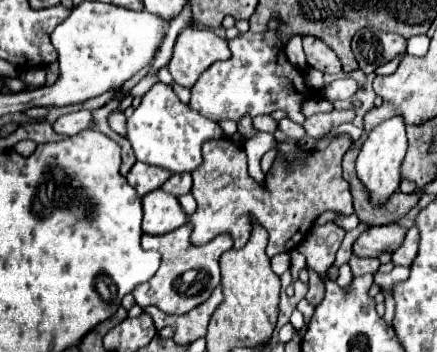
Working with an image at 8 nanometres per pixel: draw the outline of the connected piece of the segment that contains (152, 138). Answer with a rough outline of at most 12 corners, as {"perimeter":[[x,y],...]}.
{"perimeter":[[153,84],[127,120],[137,160],[201,166],[217,122]]}

